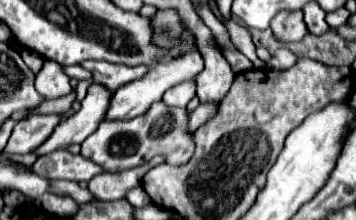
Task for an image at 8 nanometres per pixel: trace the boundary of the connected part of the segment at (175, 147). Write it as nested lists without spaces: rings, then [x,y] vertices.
[[[162,100],[154,102],[150,110],[134,120],[102,120],[98,130],[90,134],[80,144],[80,154],[94,164],[102,166],[106,172],[120,172],[128,168],[142,166],[150,162],[154,156],[164,156],[166,164],[182,166],[194,154],[194,140],[192,132],[188,132],[188,110],[186,108],[172,108]]]

